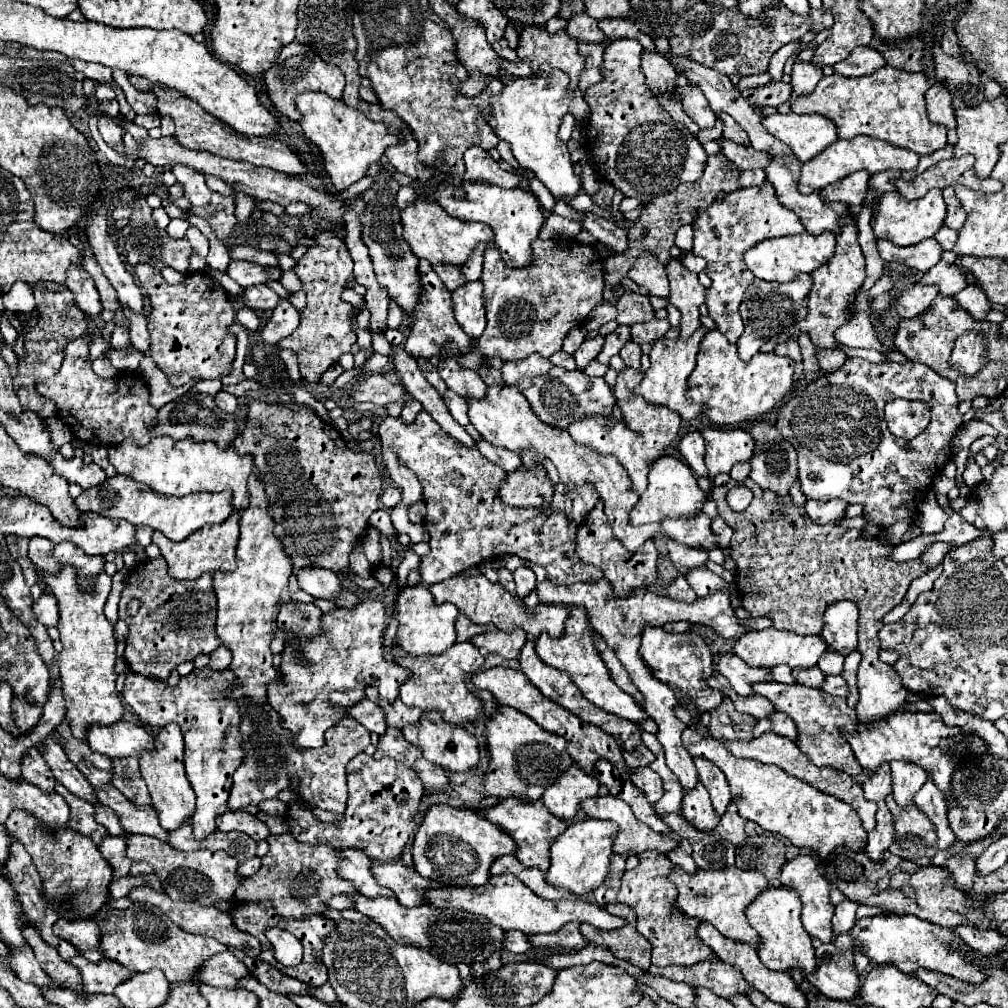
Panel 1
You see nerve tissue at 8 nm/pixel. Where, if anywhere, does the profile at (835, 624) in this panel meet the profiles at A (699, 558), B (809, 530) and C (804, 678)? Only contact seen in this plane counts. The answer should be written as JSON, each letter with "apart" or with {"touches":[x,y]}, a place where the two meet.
{"A":"apart","B":{"touches":[857,618]},"C":"apart"}

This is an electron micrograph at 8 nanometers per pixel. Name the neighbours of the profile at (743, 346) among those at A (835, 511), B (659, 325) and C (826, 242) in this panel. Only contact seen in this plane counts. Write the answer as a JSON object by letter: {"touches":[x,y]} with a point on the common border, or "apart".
{"A":"apart","B":"apart","C":{"touches":[783,282]}}

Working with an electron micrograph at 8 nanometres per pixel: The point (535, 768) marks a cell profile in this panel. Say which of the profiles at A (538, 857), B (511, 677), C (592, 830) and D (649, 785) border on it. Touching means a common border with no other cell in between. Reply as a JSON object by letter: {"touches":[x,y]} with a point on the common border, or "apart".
{"A":{"touches":[519,798]},"B":{"touches":[542,728]},"C":"apart","D":"apart"}

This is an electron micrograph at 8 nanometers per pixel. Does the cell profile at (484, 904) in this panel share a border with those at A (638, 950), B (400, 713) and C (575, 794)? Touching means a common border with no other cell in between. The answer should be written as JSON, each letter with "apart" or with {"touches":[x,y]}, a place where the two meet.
{"A":{"touches":[608,929]},"B":"apart","C":"apart"}

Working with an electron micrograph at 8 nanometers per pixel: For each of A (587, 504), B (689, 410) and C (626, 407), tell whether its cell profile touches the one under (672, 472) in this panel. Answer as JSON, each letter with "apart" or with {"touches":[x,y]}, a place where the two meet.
{"A":"apart","B":"apart","C":{"touches":[650,470]}}

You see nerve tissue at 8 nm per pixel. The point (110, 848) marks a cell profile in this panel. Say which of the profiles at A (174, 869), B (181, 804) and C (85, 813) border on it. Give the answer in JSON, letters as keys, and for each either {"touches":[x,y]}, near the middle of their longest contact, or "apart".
{"A":{"touches":[128,856]},"B":"apart","C":{"touches":[102,840]}}

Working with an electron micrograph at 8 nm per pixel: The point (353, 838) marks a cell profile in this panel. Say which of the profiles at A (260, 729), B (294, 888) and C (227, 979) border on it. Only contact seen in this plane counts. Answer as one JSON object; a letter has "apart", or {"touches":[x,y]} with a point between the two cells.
{"A":{"touches":[347,782]},"B":{"touches":[312,844]},"C":"apart"}

